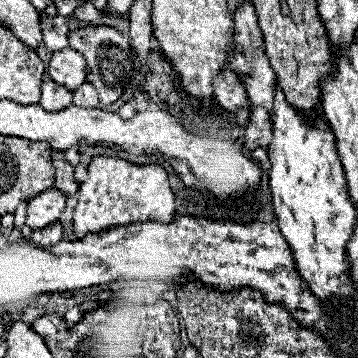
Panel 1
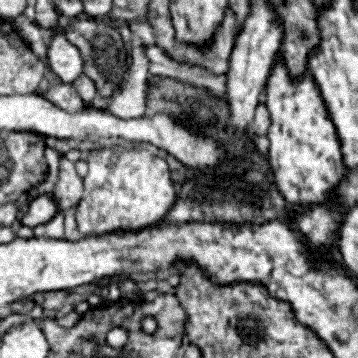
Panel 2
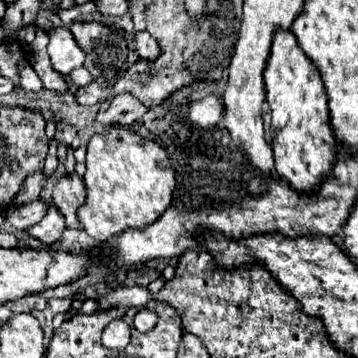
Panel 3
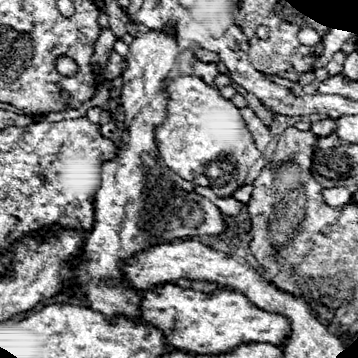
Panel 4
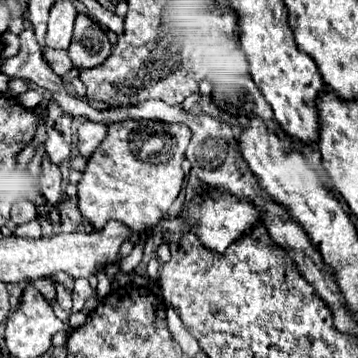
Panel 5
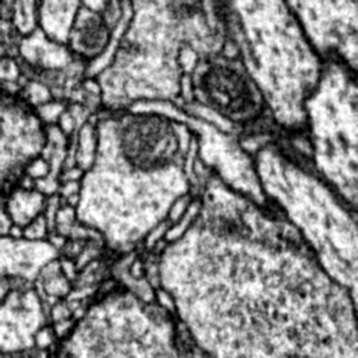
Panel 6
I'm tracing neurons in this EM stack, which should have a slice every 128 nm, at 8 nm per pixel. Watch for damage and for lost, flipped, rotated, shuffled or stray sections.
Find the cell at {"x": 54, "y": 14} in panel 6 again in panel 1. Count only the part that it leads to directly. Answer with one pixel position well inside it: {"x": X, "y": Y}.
{"x": 68, "y": 69}

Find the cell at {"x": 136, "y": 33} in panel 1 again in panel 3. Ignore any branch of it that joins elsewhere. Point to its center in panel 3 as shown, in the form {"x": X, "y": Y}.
{"x": 122, "y": 110}

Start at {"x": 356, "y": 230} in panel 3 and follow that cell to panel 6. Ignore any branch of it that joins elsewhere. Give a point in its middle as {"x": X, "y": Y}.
{"x": 351, "y": 141}

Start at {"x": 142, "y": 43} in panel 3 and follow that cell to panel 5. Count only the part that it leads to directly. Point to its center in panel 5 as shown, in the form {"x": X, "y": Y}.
{"x": 111, "y": 22}

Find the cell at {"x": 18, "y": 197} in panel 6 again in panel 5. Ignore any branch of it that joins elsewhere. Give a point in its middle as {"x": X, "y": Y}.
{"x": 24, "y": 210}

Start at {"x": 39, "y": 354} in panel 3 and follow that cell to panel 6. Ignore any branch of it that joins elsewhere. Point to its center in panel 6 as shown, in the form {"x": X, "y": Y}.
{"x": 12, "y": 327}

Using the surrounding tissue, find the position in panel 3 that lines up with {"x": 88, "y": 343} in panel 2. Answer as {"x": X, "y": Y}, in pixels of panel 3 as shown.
{"x": 86, "y": 344}

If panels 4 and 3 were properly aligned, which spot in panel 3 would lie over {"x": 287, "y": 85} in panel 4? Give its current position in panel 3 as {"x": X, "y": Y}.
{"x": 52, "y": 117}

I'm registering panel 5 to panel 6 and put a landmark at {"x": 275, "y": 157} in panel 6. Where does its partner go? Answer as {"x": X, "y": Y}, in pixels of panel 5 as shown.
{"x": 277, "y": 154}

